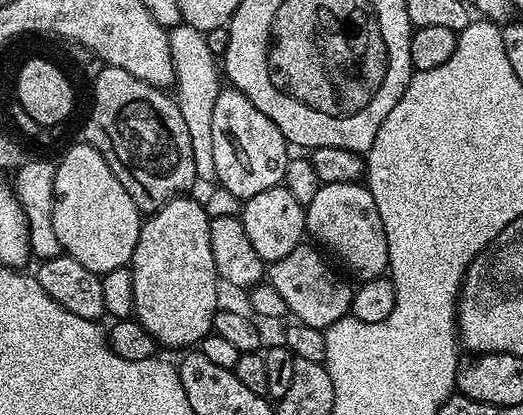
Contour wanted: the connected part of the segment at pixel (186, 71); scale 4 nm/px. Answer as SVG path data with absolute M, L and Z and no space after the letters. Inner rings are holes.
M188 24L174 26L169 30L172 67L174 68L173 88L178 89L176 100L180 115L184 115L184 124L192 138L192 155L196 159L196 178L199 182L217 182L216 162L212 156L212 107L220 92L220 65L208 48L206 34Z

